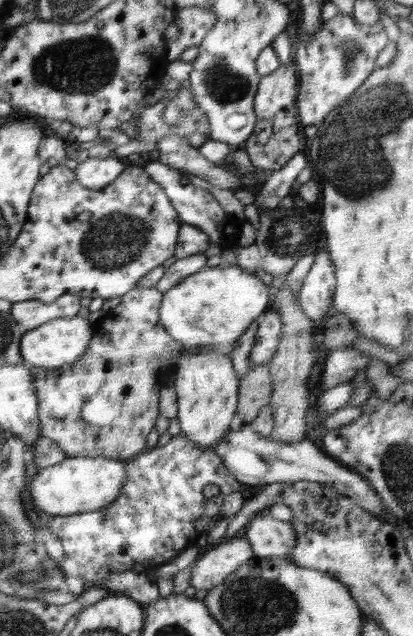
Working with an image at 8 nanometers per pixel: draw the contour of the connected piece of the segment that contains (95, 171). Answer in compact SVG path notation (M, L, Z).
M88 158L73 170L75 180L89 189L103 189L124 170L118 158Z

